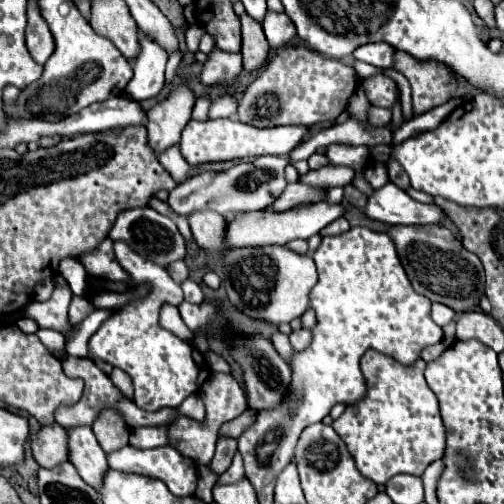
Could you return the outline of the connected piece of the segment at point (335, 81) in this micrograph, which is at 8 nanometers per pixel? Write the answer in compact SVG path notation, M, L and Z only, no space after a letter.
M284 47L276 51L258 75L258 79L246 89L236 119L256 127L276 125L312 125L334 121L348 105L352 89L356 89L358 75L354 67L322 57L308 47Z

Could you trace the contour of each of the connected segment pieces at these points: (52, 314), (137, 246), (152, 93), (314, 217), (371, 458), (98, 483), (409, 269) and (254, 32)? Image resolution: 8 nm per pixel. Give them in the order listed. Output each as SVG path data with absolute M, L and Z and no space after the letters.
M56 287L48 301L28 303L24 307L24 317L34 319L44 329L54 329L54 331L60 331L66 337L70 337L74 331L72 323L68 321L70 299L72 299L72 291L68 287Z
M152 207L126 209L124 213L120 213L120 217L116 219L116 223L110 231L110 239L112 241L124 241L138 255L142 255L142 257L146 257L146 259L150 259L150 261L154 261L156 265L162 265L162 267L168 267L170 263L186 257L186 241L180 235L176 223L172 219L160 215Z
M140 35L142 51L134 61L134 77L126 85L124 93L132 99L150 99L156 97L164 87L164 69L168 55L158 45L152 45L148 37Z
M314 203L310 207L300 207L296 211L284 211L284 213L238 213L236 221L228 223L228 247L262 247L265 245L285 245L294 239L308 239L316 235L322 227L326 227L330 221L344 215L342 205L328 205L328 203Z
M368 351L360 361L366 377L368 393L364 401L348 405L332 423L334 431L348 445L358 471L384 485L398 473L422 475L424 469L440 459L446 449L446 431L438 411L438 399L424 379L426 361L416 361L412 369L404 369L398 361L378 351Z
M90 427L68 429L68 443L70 443L70 463L78 469L80 477L88 485L100 491L104 485L104 475L108 473L110 465L92 429Z
M408 225L408 227L392 227L388 231L392 241L396 241L396 249L400 253L400 261L406 269L406 275L414 287L416 293L428 297L432 303L444 303L456 313L464 313L480 303L480 297L484 295L484 267L478 255L464 249L464 245L442 225Z
M244 13L240 17L240 21L242 21L242 49L240 49L240 55L244 59L244 69L250 73L250 71L260 69L268 61L270 47L268 47L268 41L264 37L262 25L256 25L252 21L252 17L248 17L248 13Z

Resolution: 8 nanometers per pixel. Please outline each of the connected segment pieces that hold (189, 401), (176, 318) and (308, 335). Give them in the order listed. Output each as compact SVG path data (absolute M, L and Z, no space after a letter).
M198 393L186 397L184 403L178 407L178 411L180 411L182 415L186 415L186 417L196 419L196 421L202 421L202 419L204 419L204 403L202 403L202 399L200 399Z
M164 303L162 305L162 311L160 311L160 323L162 327L170 329L172 333L176 335L182 335L184 341L190 341L194 333L190 333L190 329L184 325L184 321L180 319L180 313L178 313L178 307L170 305L170 303Z
M300 329L300 331L292 331L290 333L290 343L296 351L304 351L310 343L312 343L312 331L308 329Z

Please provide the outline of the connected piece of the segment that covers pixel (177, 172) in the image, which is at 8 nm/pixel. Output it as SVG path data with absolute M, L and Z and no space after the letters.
M174 145L172 149L166 149L164 153L160 153L158 159L176 183L184 183L190 177L190 165L184 161L184 157L180 157L178 145Z

